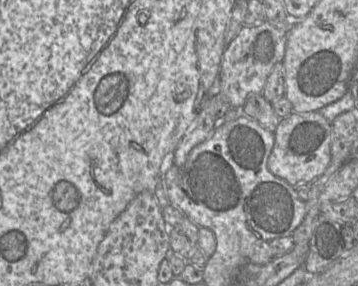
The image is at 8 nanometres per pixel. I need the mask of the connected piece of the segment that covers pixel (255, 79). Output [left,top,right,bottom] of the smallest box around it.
[219,20,286,108]

